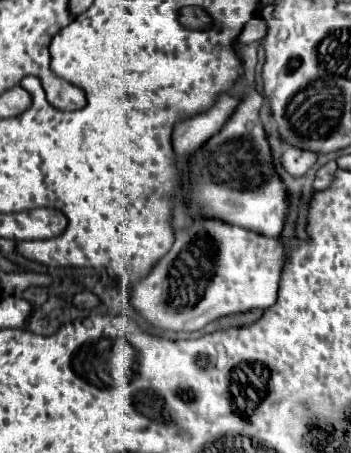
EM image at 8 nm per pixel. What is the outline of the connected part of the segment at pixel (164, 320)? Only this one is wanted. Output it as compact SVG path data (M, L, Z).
M204 216L196 218L188 228L176 232L176 242L170 252L154 266L146 278L134 284L132 304L142 314L142 318L156 328L192 332L204 328L208 322L220 316L246 312L250 308L270 308L276 302L282 268L284 246L278 238L268 238L252 230Z

